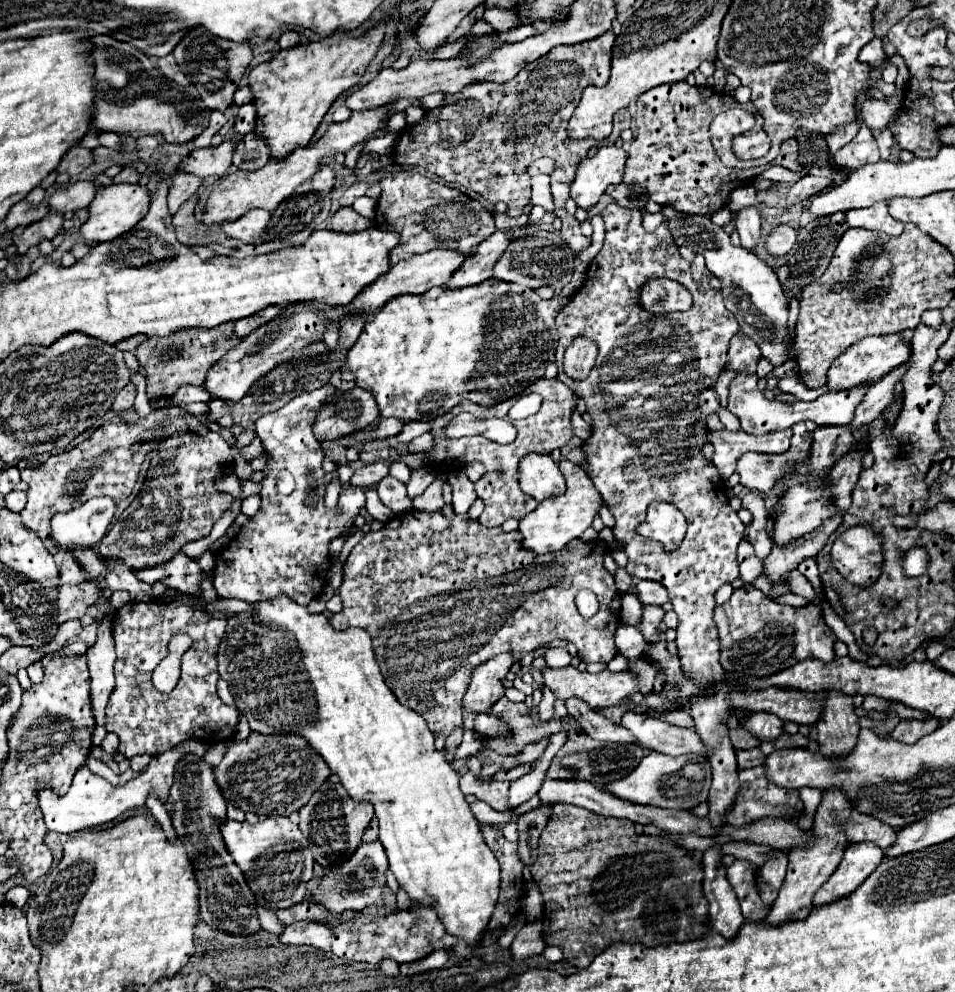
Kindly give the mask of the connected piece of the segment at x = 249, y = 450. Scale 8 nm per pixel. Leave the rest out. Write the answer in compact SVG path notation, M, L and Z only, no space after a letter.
M255 434L253 441L249 445L243 448L240 448L239 450L241 454L243 455L243 457L248 462L250 462L254 458L263 454L263 444L261 443L261 440Z

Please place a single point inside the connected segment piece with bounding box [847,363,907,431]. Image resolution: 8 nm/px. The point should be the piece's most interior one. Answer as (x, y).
(880, 394)

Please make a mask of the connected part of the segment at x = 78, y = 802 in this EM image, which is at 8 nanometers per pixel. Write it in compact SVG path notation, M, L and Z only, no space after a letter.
M189 739L183 741L181 745L155 755L149 763L149 769L145 773L141 773L137 779L129 781L123 787L113 787L109 781L105 781L103 777L91 773L91 769L87 765L81 765L75 773L75 779L71 783L71 789L67 791L67 795L57 795L49 785L39 785L37 787L37 799L41 805L41 811L45 815L45 823L49 831L55 833L75 833L81 829L91 829L97 827L101 823L113 821L115 817L119 817L123 811L127 811L127 807L137 807L137 805L145 805L147 795L155 793L161 801L167 801L167 793L169 787L174 783L176 774L176 765L179 760L185 757L187 751L203 751L205 753L205 743Z

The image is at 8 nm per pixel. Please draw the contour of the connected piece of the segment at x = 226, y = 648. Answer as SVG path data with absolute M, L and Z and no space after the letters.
M277 595L273 599L267 601L259 601L257 603L257 613L253 615L241 615L231 619L233 625L227 625L225 635L221 639L219 645L219 675L229 683L229 691L235 697L235 705L237 709L247 717L251 731L263 733L263 735L271 735L271 733L283 733L283 735L303 735L305 739L309 739L311 747L327 761L327 765L331 767L331 771L341 779L343 787L347 789L349 797L355 799L357 803L369 801L375 807L375 815L379 819L379 841L383 843L387 857L389 857L389 869L395 873L399 885L407 891L411 901L421 901L423 905L431 905L437 913L441 923L445 925L447 933L455 935L455 937L463 937L469 945L475 945L475 939L483 935L491 913L497 905L497 897L499 897L499 861L495 859L495 855L491 853L491 849L487 847L479 823L473 817L473 813L469 811L469 803L465 801L461 789L459 789L459 773L455 769L451 769L451 765L445 761L443 753L435 749L435 735L429 731L427 721L417 715L415 711L403 707L395 695L391 693L391 689L385 685L383 675L379 671L379 665L375 661L375 653L373 653L373 645L371 645L371 635L367 635L363 629L345 629L345 631L335 631L329 623L329 619L321 613L309 613L307 607L295 603L293 599L289 599L287 595Z

